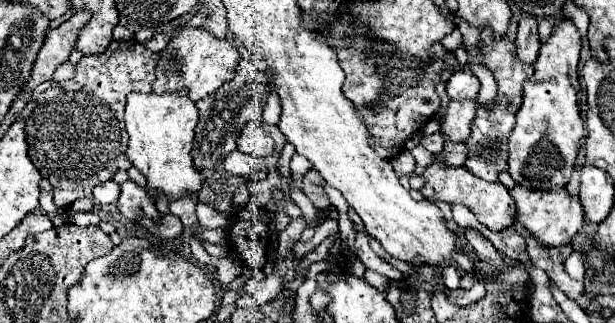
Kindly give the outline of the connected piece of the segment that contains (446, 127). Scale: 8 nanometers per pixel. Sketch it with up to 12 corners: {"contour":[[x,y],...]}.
{"contour":[[450,100],[442,132],[454,142],[470,136],[478,104]]}

